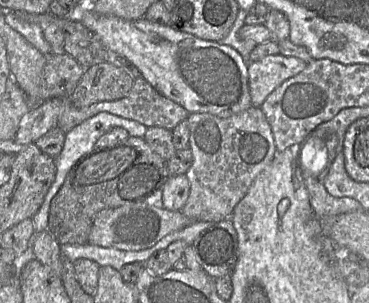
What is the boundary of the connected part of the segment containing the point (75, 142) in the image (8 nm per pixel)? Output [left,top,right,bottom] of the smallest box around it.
[32,112,148,233]

